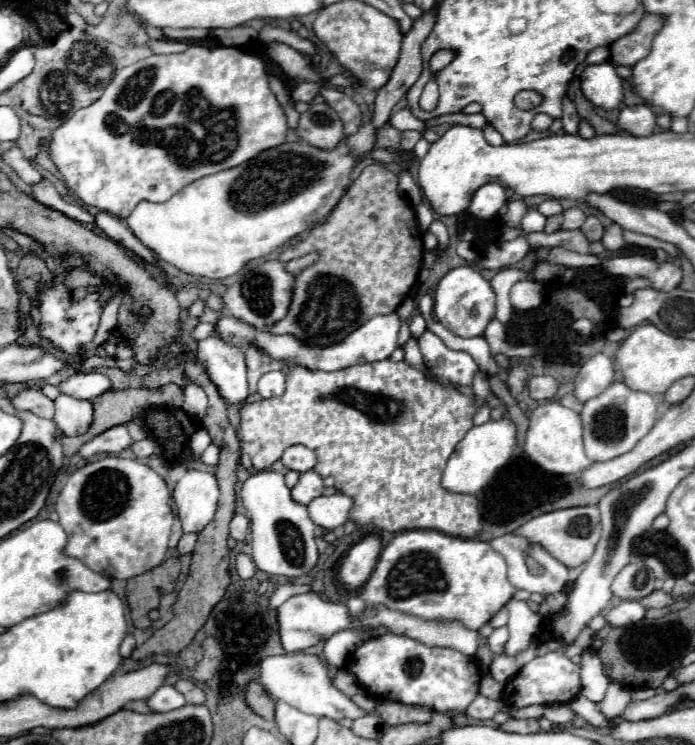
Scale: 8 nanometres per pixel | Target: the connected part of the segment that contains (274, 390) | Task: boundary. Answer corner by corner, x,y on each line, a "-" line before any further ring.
268,372
258,382
258,394
262,398
276,398
284,394
284,374
282,372

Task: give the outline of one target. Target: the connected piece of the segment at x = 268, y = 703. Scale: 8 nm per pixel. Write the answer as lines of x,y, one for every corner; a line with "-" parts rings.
250,682
246,688
244,688
244,702
250,706
250,710
266,720
272,720
272,708
274,708
274,702
272,698
260,688
260,684
256,682

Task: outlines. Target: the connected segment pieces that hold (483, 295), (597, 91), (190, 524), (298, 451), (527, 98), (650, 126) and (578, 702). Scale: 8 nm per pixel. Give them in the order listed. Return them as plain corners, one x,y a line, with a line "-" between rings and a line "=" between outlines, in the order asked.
460,266
450,270
436,286
434,292
434,316
444,328
460,338
482,336
486,326
494,320
496,314
496,294
490,282
472,266
=
610,62
586,66
580,76
580,82
582,82
584,96
594,106
612,110
622,102
622,94
624,94
622,78
616,74
=
188,470
184,478
174,488
174,502
178,508
178,518
186,534
198,534
216,512
218,504
218,482
210,472
=
298,444
298,446
286,448
280,460
282,460
282,464
284,464
288,470
296,470
296,472
302,474
302,472
308,472
308,470
314,468
314,464
316,464
316,454
314,454
310,448
=
522,90
516,94
516,106
518,108
536,108
542,102
542,94
534,92
534,90
=
626,106
620,112
618,126
632,136
650,136
656,126
656,116
650,106
=
576,696
574,700
570,700
570,708
572,708
578,716
582,716
588,724
600,724
600,728
604,728
604,724
612,724
612,720
608,720
604,714
600,714
600,712
596,710
596,704
590,702
590,700
584,698
584,696

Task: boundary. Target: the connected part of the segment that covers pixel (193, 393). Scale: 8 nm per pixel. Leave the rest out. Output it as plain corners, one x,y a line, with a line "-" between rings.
188,382
184,386
184,404
182,404
182,410
188,412
190,416
204,418
206,404
208,404
208,396
206,396
204,388
194,384
194,382

